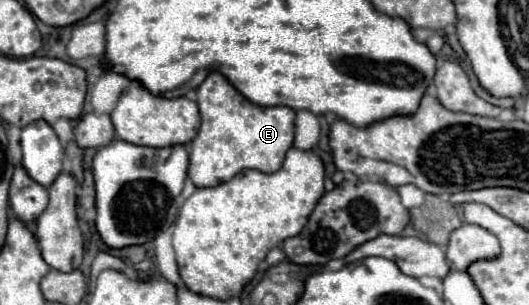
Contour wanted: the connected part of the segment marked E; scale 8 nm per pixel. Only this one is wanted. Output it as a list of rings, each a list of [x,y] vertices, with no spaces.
[[[211,72],[205,82],[197,88],[197,106],[201,112],[201,128],[195,140],[191,142],[189,154],[189,178],[195,186],[217,186],[227,182],[235,174],[243,170],[261,170],[261,172],[277,172],[285,160],[287,150],[293,144],[293,122],[295,110],[287,106],[257,106],[249,102],[221,72]]]

